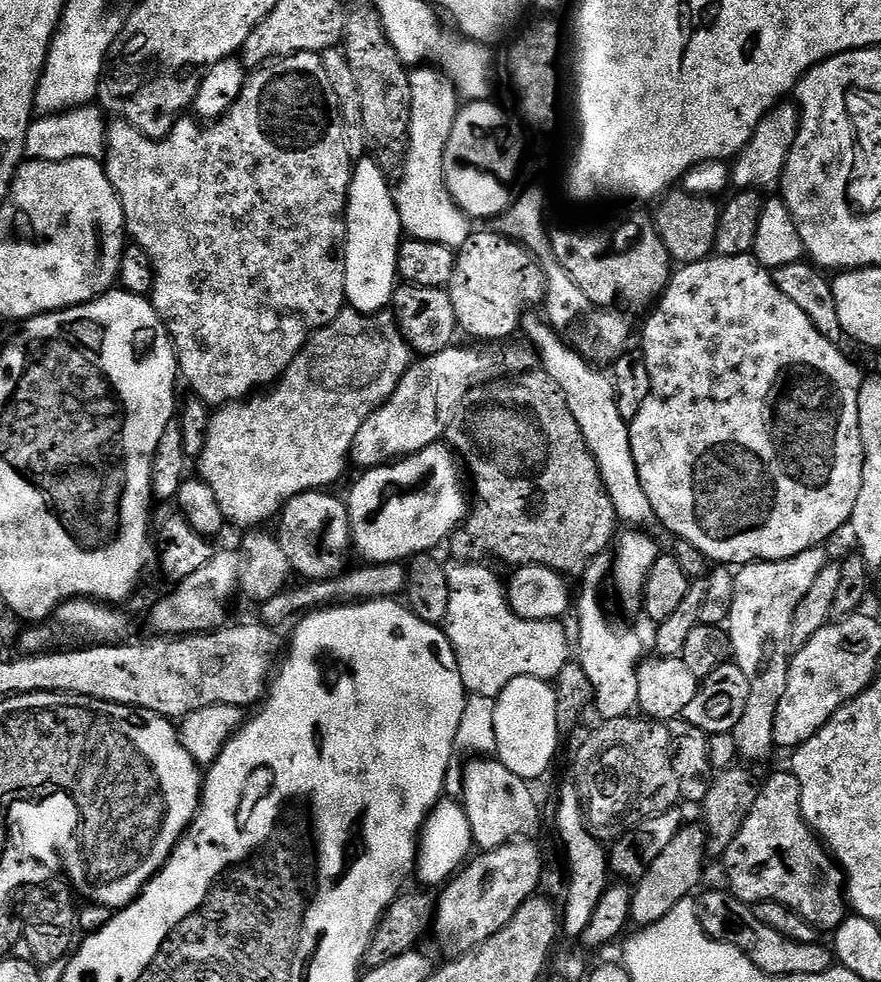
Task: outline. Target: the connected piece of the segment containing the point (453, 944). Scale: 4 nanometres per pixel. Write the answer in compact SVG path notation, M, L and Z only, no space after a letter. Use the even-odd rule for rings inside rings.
M523 838L481 851L477 860L469 859L443 885L444 893L434 904L434 920L436 916L436 940L445 957L455 958L498 934L498 930L518 914L518 906L537 895L544 860L536 842L532 838Z

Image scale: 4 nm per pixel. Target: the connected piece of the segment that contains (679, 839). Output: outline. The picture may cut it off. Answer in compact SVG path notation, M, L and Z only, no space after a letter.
M685 823L681 826L678 834L674 834L674 838L667 843L666 850L662 850L662 854L654 858L650 870L646 870L644 877L635 885L631 923L636 923L640 928L650 926L658 922L658 918L666 918L666 914L674 910L679 900L689 899L701 887L699 884L704 876L704 856L706 857L707 852L708 833L703 827L699 823Z

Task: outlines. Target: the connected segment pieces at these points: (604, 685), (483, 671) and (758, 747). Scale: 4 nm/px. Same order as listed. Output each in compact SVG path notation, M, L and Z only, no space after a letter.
M608 550L593 557L591 562L588 563L588 569L584 572L583 576L581 577L580 583L582 583L582 588L578 596L578 602L576 604L576 601L575 601L575 604L574 604L574 612L576 608L576 618L578 620L578 638L576 640L576 637L575 637L575 640L574 640L574 656L575 656L576 661L578 661L580 666L582 666L586 674L586 677L590 681L590 686L592 688L592 694L593 694L592 706L593 706L593 709L596 708L596 712L600 716L598 718L602 719L603 721L613 720L614 718L627 716L637 707L637 672L636 672L636 669L639 667L641 658L643 657L642 642L639 636L634 631L628 628L624 628L616 624L614 621L612 621L611 618L606 614L606 610L604 608L601 587L604 584L607 585L609 583L610 575L611 575L611 562L613 558L614 558L613 553Z
M472 562L476 564L456 564L453 568L447 569L448 584L449 584L449 608L448 617L446 619L446 631L448 634L448 643L452 646L452 652L456 655L456 668L460 671L460 677L464 683L465 693L473 696L487 696L495 698L500 695L500 691L510 682L514 682L514 678L522 678L529 676L530 678L538 678L539 680L555 681L556 676L564 666L570 661L570 636L568 640L568 632L563 628L563 623L560 620L523 620L518 618L518 614L514 614L511 607L508 605L505 585L500 584L500 580L488 568L483 568L483 563Z
M823 547L811 548L785 560L753 560L735 573L733 605L730 606L726 631L732 647L732 660L746 674L750 692L746 694L746 710L738 722L734 737L739 755L748 760L764 760L774 752L774 718L776 707L786 690L790 645L788 634L792 618L802 598L814 586L830 556Z

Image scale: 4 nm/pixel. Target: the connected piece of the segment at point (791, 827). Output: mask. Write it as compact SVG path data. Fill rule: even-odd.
M791 771L776 772L765 784L763 781L759 785L756 800L752 803L746 822L742 822L742 830L738 830L734 842L730 842L724 852L722 863L724 872L728 875L727 887L743 904L751 906L760 900L773 900L794 910L798 918L806 918L806 922L810 922L810 926L814 926L821 933L828 934L835 933L845 916L849 915L844 870L825 848L824 841L805 822L800 805L798 778L794 778Z

